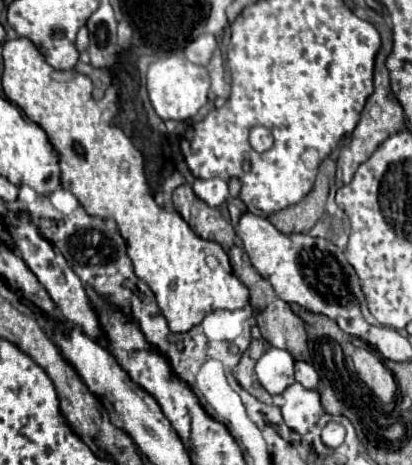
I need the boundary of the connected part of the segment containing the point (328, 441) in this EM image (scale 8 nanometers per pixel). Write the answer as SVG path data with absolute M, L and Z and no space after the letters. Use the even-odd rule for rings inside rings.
M330 421L330 423L322 429L322 435L320 435L320 437L322 437L322 441L324 441L324 445L326 445L326 447L336 449L338 445L342 445L344 435L346 435L346 429L344 429L340 423Z

